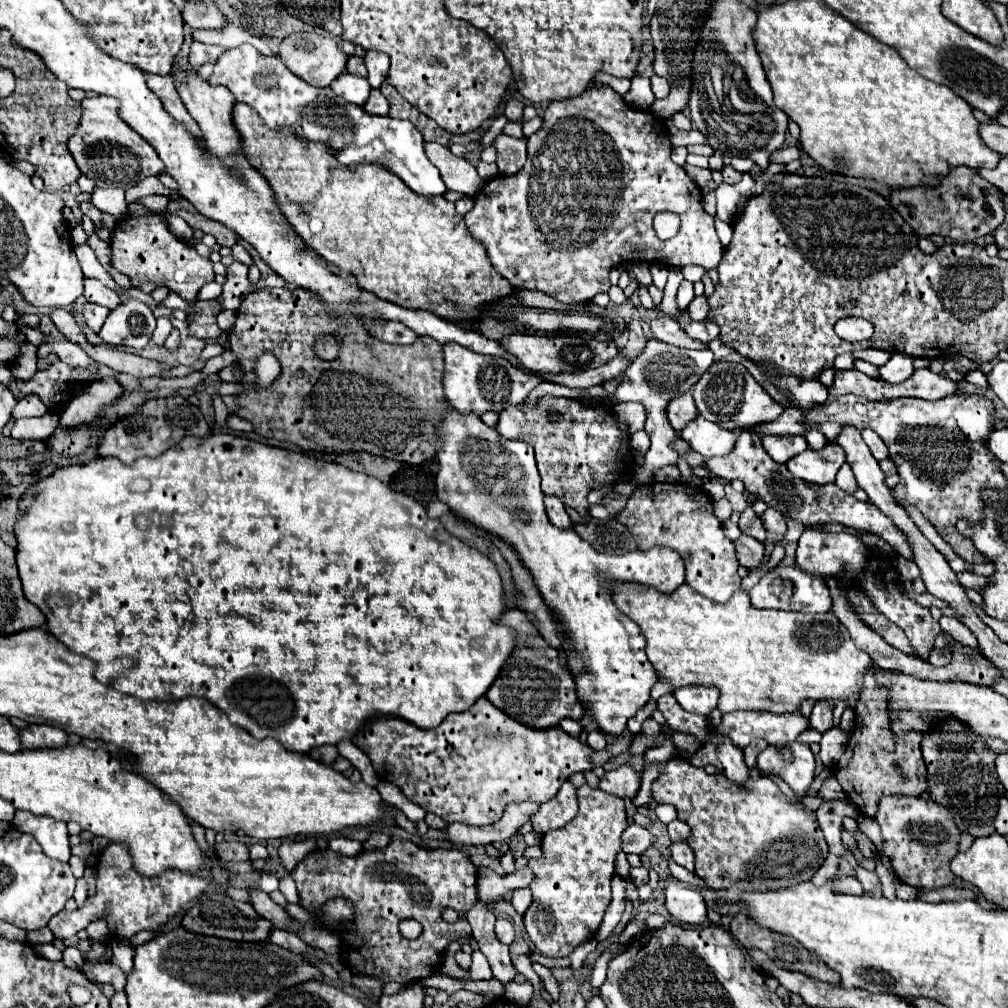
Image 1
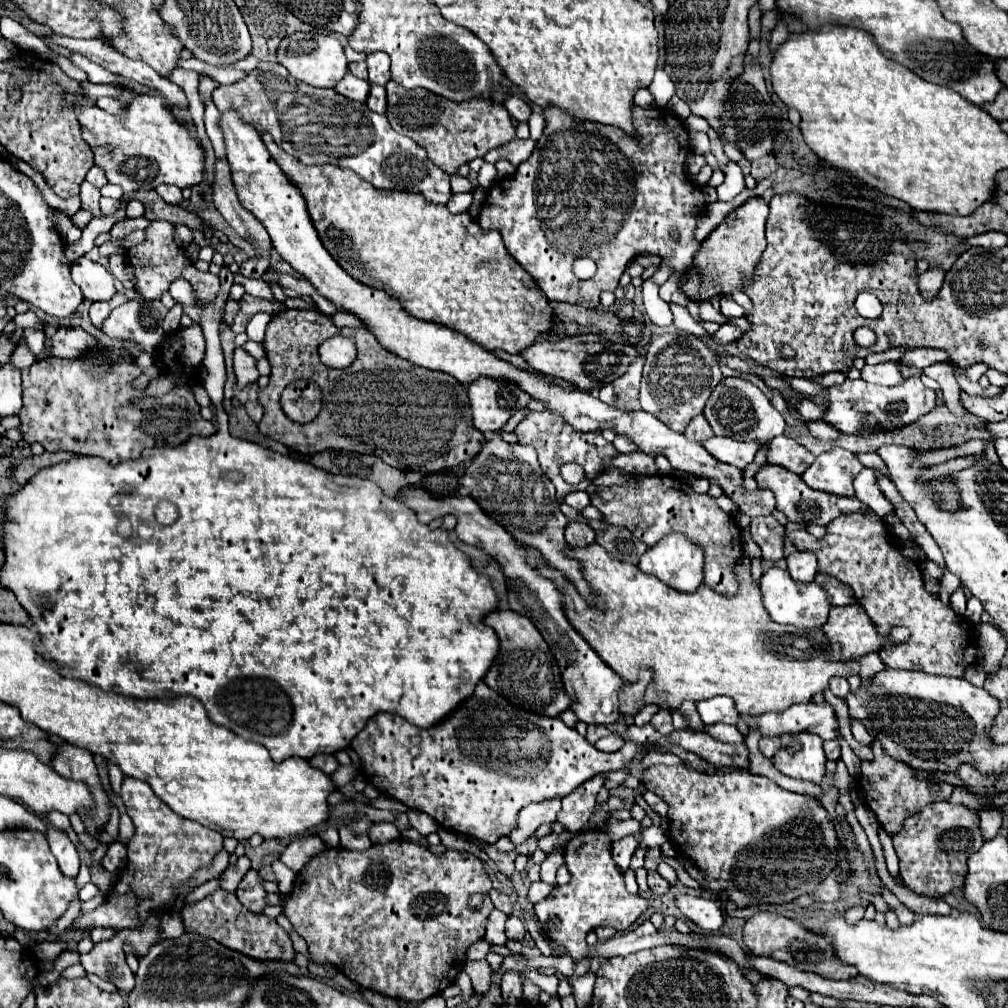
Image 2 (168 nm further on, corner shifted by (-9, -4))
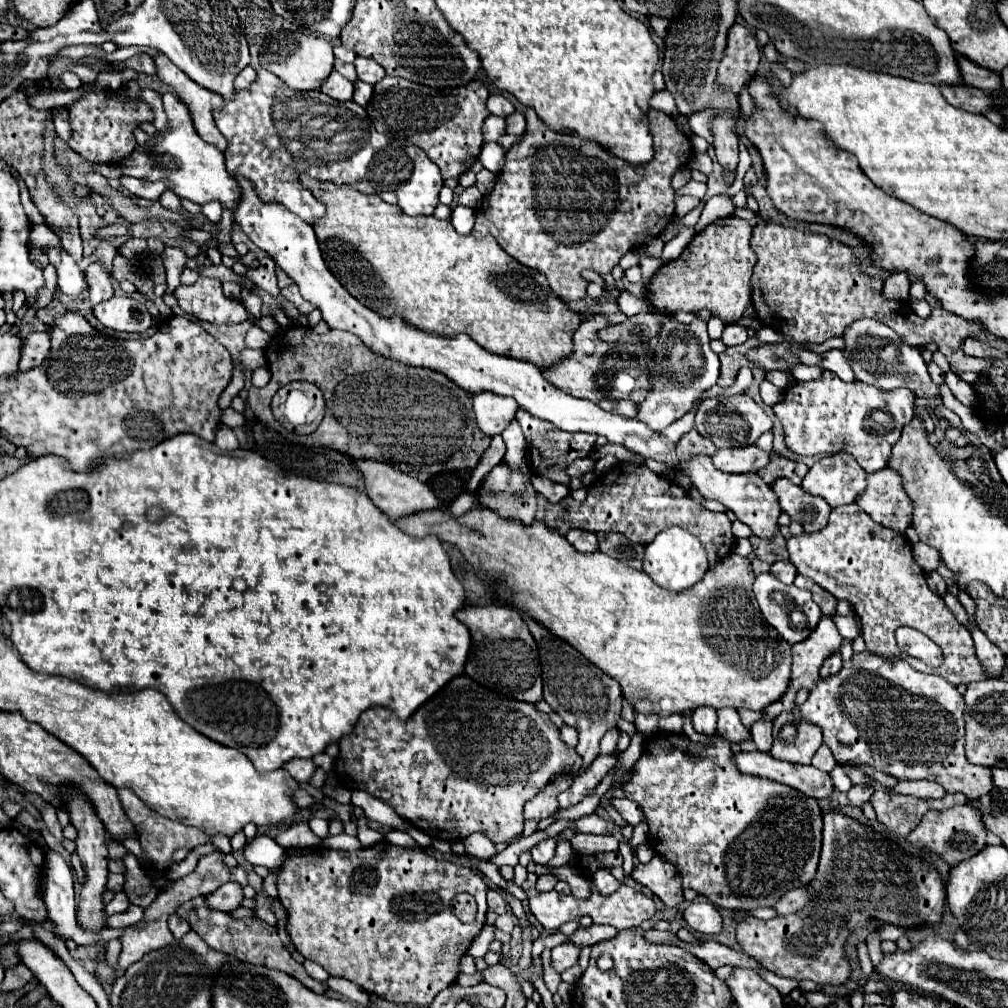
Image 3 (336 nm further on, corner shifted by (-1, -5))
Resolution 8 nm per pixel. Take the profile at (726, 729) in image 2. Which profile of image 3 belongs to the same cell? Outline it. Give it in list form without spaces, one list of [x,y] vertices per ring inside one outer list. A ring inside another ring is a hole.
[[[697,707],[691,715],[693,719],[693,729],[703,735],[713,735],[715,733],[715,723],[717,723],[717,713],[713,707]]]

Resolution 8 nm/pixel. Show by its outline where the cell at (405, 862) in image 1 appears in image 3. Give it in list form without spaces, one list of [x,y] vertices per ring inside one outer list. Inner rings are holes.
[[[381,841],[381,843],[375,843],[373,847],[367,847],[367,849],[357,849],[357,851],[327,851],[327,849],[321,849],[321,851],[315,851],[311,855],[297,855],[295,851],[289,851],[287,853],[287,859],[283,861],[281,869],[279,869],[279,877],[277,877],[277,887],[279,887],[279,901],[281,905],[289,911],[289,921],[287,921],[287,931],[291,935],[291,941],[295,945],[295,949],[309,961],[315,961],[319,963],[329,975],[333,977],[343,977],[343,979],[349,979],[353,981],[355,985],[359,985],[363,991],[367,993],[373,993],[373,995],[379,995],[387,1001],[395,1001],[395,1003],[415,1003],[419,1007],[425,1007],[429,1005],[435,995],[443,989],[447,989],[457,973],[459,973],[459,959],[467,953],[473,937],[481,931],[481,927],[485,925],[485,913],[487,913],[487,901],[485,901],[485,893],[487,893],[487,883],[483,881],[481,875],[477,875],[473,869],[469,867],[461,867],[461,865],[455,865],[455,863],[449,863],[449,861],[435,861],[433,857],[425,855],[421,849],[407,849],[407,847],[397,847],[389,841]],[[457,893],[471,893],[477,901],[477,919],[473,923],[461,923],[455,913],[451,911],[451,899],[457,895]]]

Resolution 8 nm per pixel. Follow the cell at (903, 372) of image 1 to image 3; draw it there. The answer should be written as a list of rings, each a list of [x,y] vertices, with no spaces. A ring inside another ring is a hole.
[[[831,349],[831,351],[825,355],[825,359],[821,361],[821,367],[837,373],[845,383],[857,381],[855,375],[853,375],[853,369],[849,367],[849,363],[845,363],[845,355],[841,355],[841,349]]]

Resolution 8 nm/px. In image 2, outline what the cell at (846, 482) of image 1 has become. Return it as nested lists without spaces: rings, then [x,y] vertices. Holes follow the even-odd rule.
[[[873,470],[871,474],[859,474],[853,484],[855,484],[855,498],[861,500],[865,506],[869,506],[877,516],[885,518],[887,514],[893,514],[893,504],[879,490],[877,476]]]

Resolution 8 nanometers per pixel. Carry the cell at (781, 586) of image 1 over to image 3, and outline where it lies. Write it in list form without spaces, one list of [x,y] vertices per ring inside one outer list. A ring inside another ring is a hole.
[[[769,571],[755,577],[753,593],[755,593],[759,609],[761,609],[763,617],[767,619],[767,623],[773,625],[781,633],[781,637],[785,637],[785,641],[789,641],[789,643],[805,641],[811,635],[811,631],[817,627],[817,623],[823,615],[821,609],[817,607],[817,603],[811,599],[809,591],[797,589],[795,585],[785,585],[785,583],[777,581],[773,577],[773,573],[769,573]]]

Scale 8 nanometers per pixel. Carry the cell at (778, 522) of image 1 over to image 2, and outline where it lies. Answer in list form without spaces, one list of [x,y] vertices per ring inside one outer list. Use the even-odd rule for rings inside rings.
[[[873,512],[843,514],[843,516],[839,516],[839,518],[835,518],[833,522],[827,524],[827,532],[825,532],[823,538],[815,538],[805,530],[787,532],[787,538],[791,540],[791,544],[797,550],[813,552],[817,556],[817,566],[819,566],[817,570],[819,572],[837,578],[839,582],[847,584],[853,590],[857,602],[863,606],[863,610],[867,612],[871,622],[877,626],[879,634],[889,636],[889,630],[893,626],[909,628],[911,636],[909,636],[907,642],[899,642],[899,644],[897,642],[883,642],[883,646],[879,650],[879,656],[881,656],[885,666],[905,668],[905,670],[917,668],[917,670],[923,670],[927,674],[943,674],[943,676],[963,678],[967,668],[977,662],[977,658],[975,658],[977,642],[975,642],[975,632],[973,632],[975,626],[967,618],[955,614],[951,606],[943,604],[937,594],[931,594],[931,592],[925,590],[923,572],[919,568],[919,562],[901,554],[901,550],[897,548],[899,540],[889,532],[885,520],[879,518],[877,514],[873,514]]]

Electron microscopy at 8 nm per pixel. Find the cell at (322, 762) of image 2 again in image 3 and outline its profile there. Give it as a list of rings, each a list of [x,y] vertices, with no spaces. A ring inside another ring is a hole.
[[[293,759],[289,763],[285,763],[285,769],[291,773],[293,779],[297,779],[299,783],[307,783],[313,773],[317,771],[317,765],[311,759]]]

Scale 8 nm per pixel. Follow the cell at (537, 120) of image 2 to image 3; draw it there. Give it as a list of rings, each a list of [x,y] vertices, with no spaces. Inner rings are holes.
[[[515,111],[513,115],[507,117],[507,133],[513,133],[517,137],[521,137],[525,133],[525,115]]]

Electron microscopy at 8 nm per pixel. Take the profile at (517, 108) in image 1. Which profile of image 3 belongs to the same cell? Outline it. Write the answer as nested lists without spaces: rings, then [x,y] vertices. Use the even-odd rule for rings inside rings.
[[[491,95],[487,101],[487,109],[499,117],[509,117],[515,111],[513,103],[509,99],[505,99],[503,95]]]

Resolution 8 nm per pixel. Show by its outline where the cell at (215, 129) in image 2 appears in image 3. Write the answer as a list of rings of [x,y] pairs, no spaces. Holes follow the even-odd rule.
[[[211,201],[201,205],[201,212],[213,223],[219,224],[222,215],[222,205],[218,201]]]

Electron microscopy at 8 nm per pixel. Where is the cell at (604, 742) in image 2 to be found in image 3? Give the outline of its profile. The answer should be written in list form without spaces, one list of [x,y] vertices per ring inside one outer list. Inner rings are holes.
[[[611,729],[603,735],[601,739],[601,755],[611,755],[615,753],[617,749],[617,739],[619,739],[619,731],[617,729]]]

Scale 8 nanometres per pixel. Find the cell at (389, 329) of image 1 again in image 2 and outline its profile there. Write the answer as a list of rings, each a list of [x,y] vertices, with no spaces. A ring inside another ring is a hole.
[[[335,312],[335,314],[331,316],[331,322],[333,322],[333,326],[337,326],[337,328],[343,328],[343,326],[349,326],[349,328],[363,328],[361,320],[355,318],[355,316],[349,314],[349,312]]]

